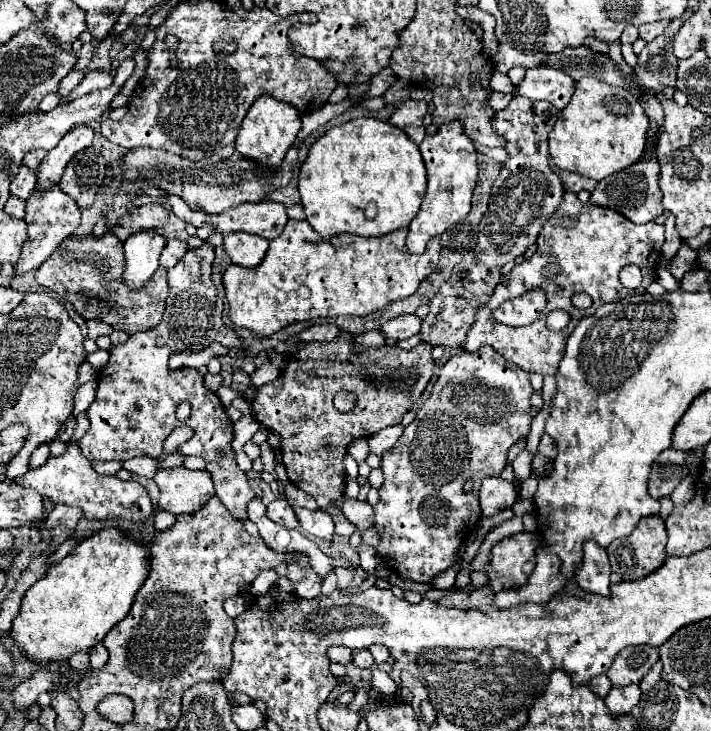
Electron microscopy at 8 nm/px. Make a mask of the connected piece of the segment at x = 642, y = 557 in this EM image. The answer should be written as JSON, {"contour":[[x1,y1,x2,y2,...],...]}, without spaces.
{"contour":[[646,516,638,522,634,532,626,538,618,538,608,546,608,556,612,564,612,572,622,580,640,580,654,570,658,570,666,560,666,526,660,516]]}

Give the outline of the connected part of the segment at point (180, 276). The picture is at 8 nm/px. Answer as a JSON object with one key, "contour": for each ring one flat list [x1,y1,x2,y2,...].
{"contour":[[210,242,202,244,200,248,188,250,188,254,178,262,178,266,168,270,170,290,160,324,146,332,130,336,124,344,116,344,110,348,108,364,98,372,100,378,96,398,86,410,90,428,78,442,78,446,90,462,124,462,134,456,160,458,164,452,164,440,176,426,180,426,180,420,176,418,176,406,188,400,192,408,188,424,190,428,194,428,194,436,178,448,178,454,202,456,208,464,208,470,212,472,220,502,234,518,246,520,246,506,252,498,256,498,256,494,250,488,246,474,236,464,234,450,230,446,232,422,226,414,224,404,214,392,204,386,200,372,168,370,168,358,176,352,198,352,212,342,220,342,226,348,242,348,234,326,226,318,226,304,218,296,216,286,212,282,212,264,214,246]]}

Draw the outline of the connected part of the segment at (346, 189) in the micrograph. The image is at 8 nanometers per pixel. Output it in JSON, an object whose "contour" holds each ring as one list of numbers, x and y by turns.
{"contour":[[356,118,342,126,330,128,312,144,308,158,300,166,298,190,306,220,322,238,332,238,344,232,368,238,384,236,406,228,416,216,426,194,426,168,418,146,412,144,412,140,406,138,406,134,396,126,376,118]]}

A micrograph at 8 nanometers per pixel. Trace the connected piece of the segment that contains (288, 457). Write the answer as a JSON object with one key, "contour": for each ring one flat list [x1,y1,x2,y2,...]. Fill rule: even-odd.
{"contour":[[342,334,336,342,304,342,300,352,286,362,282,376,258,388,258,396,252,400,252,414,262,426,282,436,282,462,290,482,310,494,318,510,326,512,330,506,340,510,346,480,342,462,348,442,398,424,424,392,432,368,432,346,426,342,420,342,410,352,398,346,382,346,358,356,352,352,350,334],[362,370,374,374,380,382,378,390,366,386],[340,390,358,396,358,406,352,412,342,414,332,406,332,398]]}

